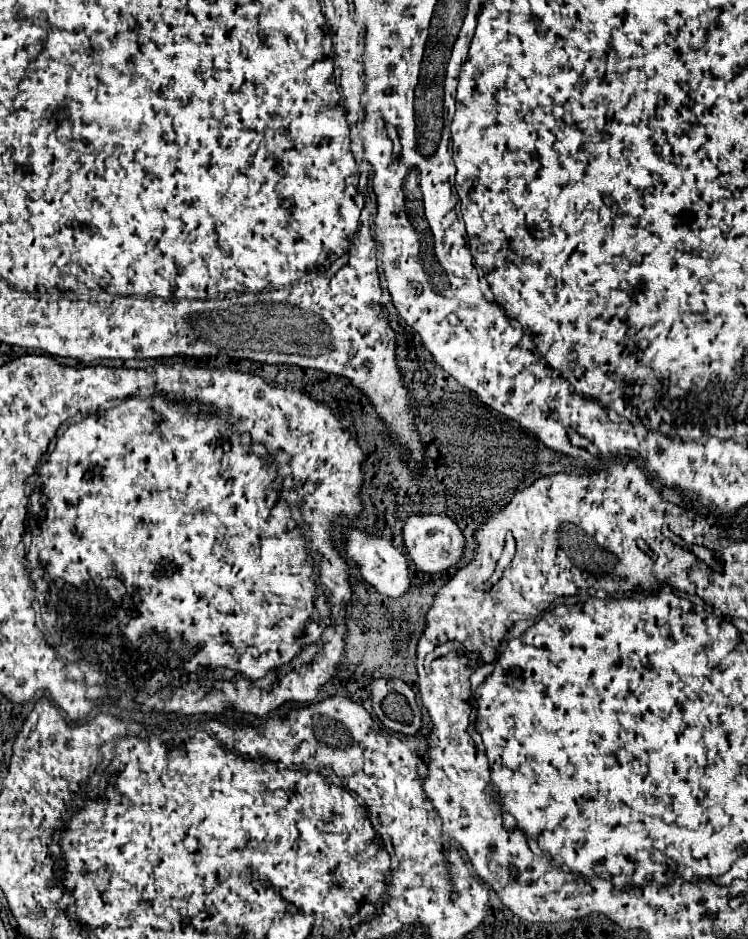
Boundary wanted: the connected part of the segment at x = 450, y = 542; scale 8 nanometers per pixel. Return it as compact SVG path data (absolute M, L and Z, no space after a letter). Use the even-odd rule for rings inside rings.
M415 513L415 515L409 515L403 525L403 543L405 543L405 549L411 557L411 561L417 567L417 571L441 573L461 559L465 539L461 535L459 527L449 517Z

